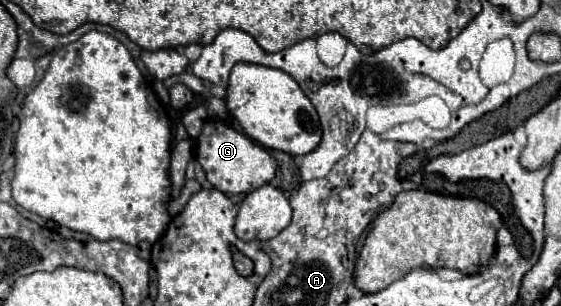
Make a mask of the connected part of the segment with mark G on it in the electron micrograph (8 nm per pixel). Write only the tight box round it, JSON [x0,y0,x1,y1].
[195,121,277,193]

